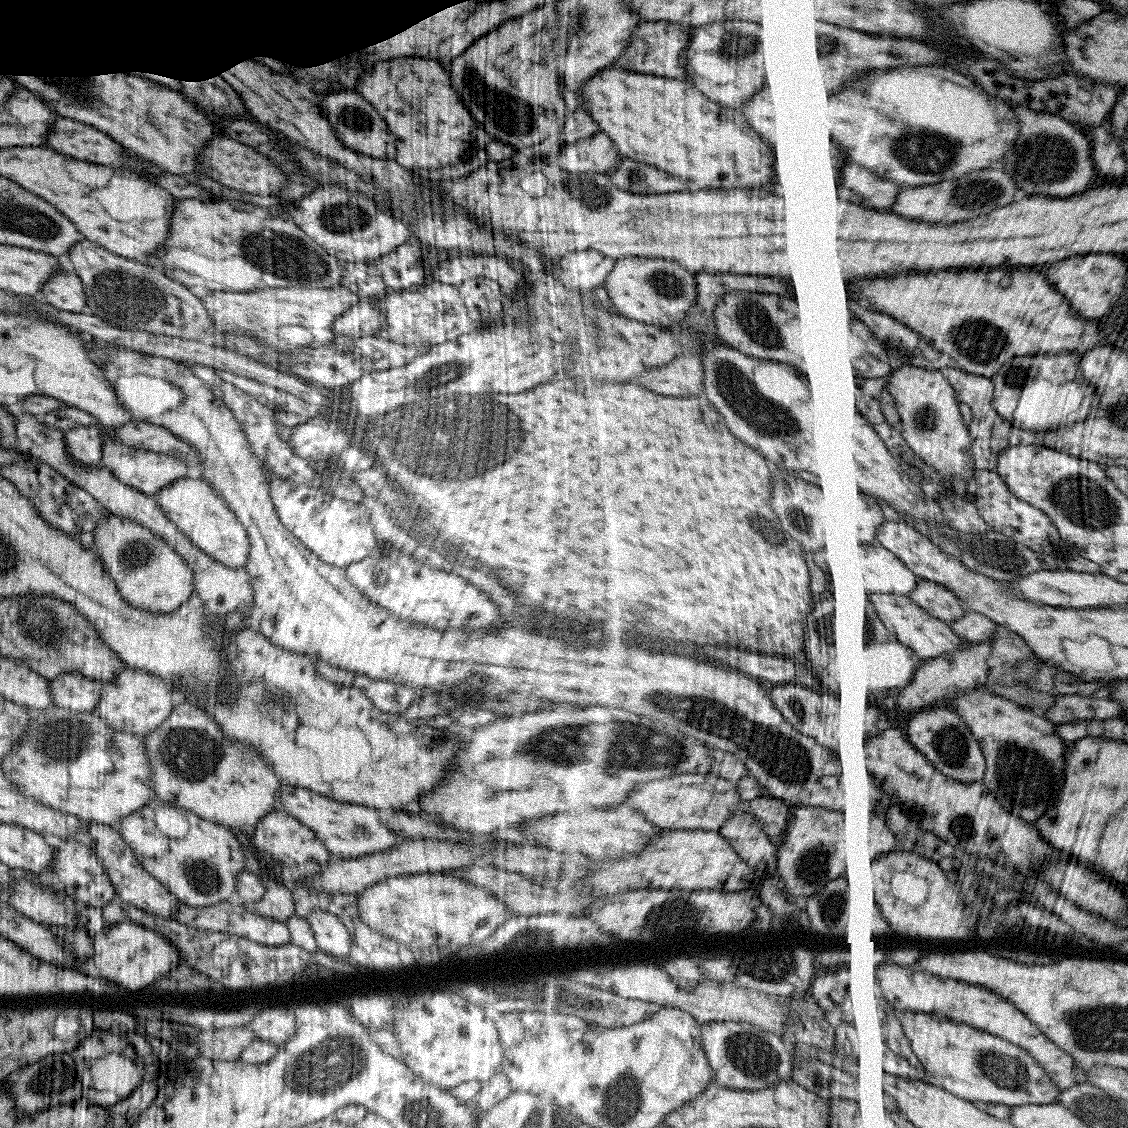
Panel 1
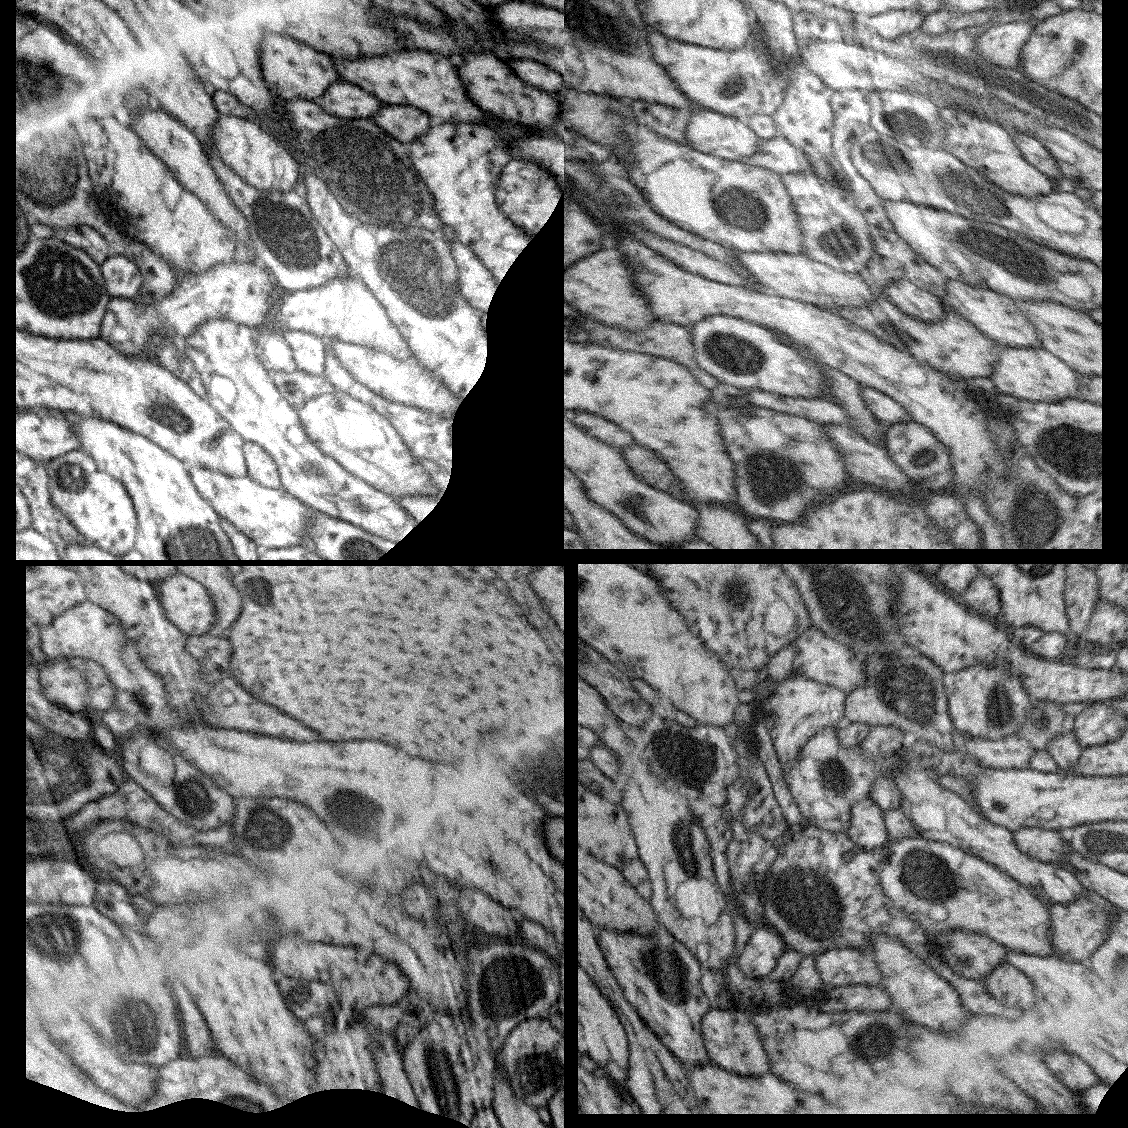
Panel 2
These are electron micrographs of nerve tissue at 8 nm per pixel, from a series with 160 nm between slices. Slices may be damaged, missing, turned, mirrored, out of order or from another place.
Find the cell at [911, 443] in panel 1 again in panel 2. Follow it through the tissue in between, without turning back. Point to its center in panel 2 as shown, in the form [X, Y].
[62, 685]

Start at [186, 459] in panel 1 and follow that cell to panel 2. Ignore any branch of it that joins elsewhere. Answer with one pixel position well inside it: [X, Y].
[346, 310]

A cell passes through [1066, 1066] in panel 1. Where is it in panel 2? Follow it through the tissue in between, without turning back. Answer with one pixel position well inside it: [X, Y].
[735, 83]

